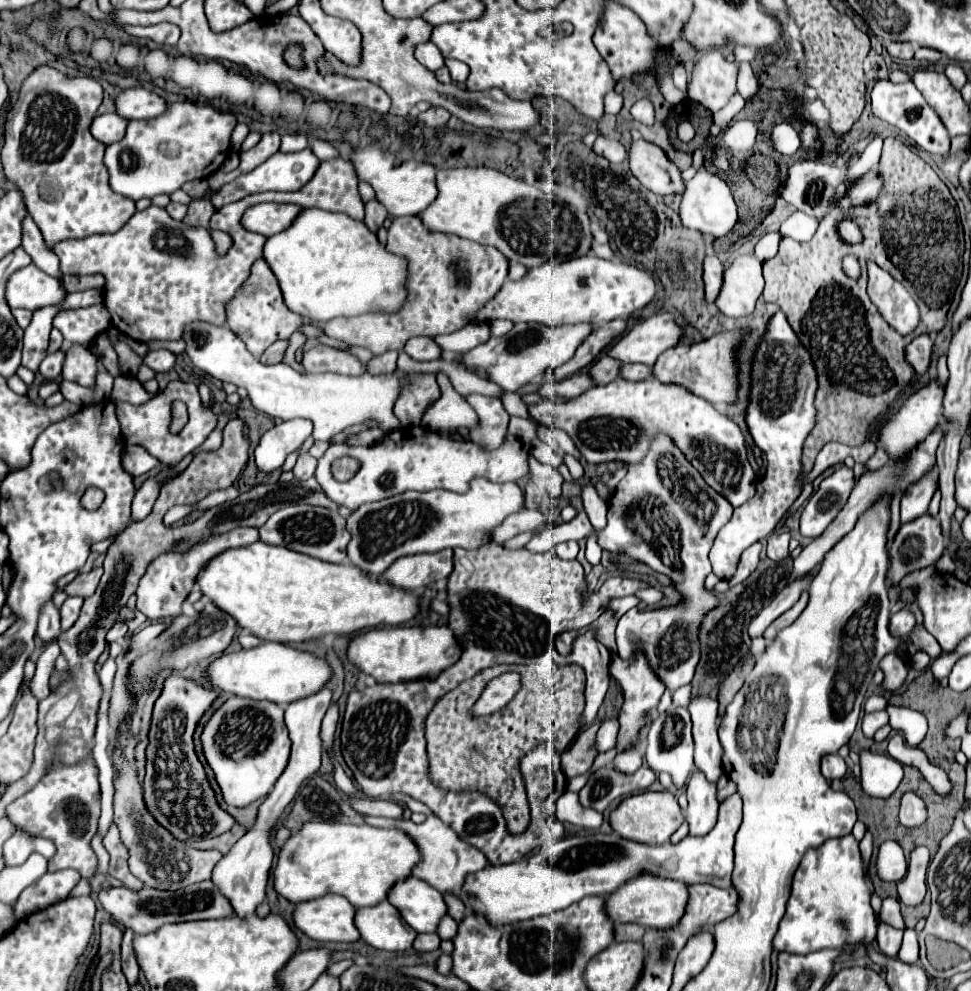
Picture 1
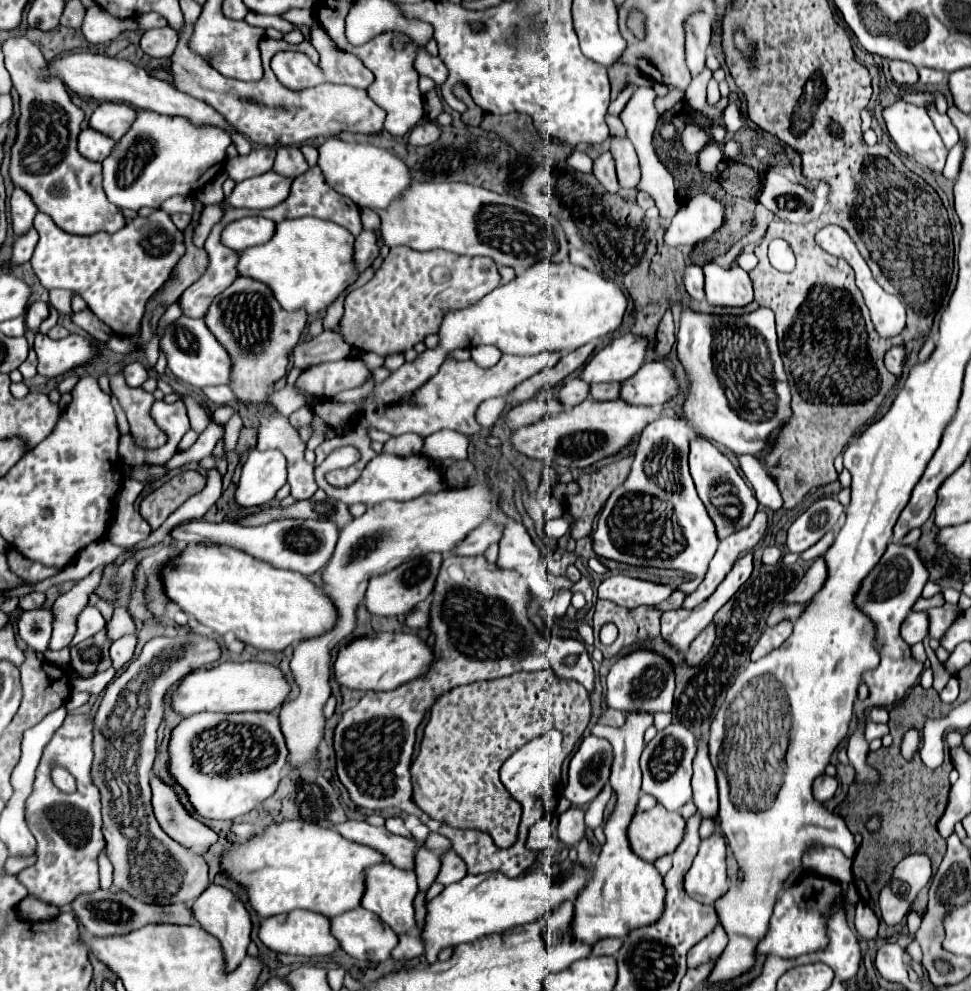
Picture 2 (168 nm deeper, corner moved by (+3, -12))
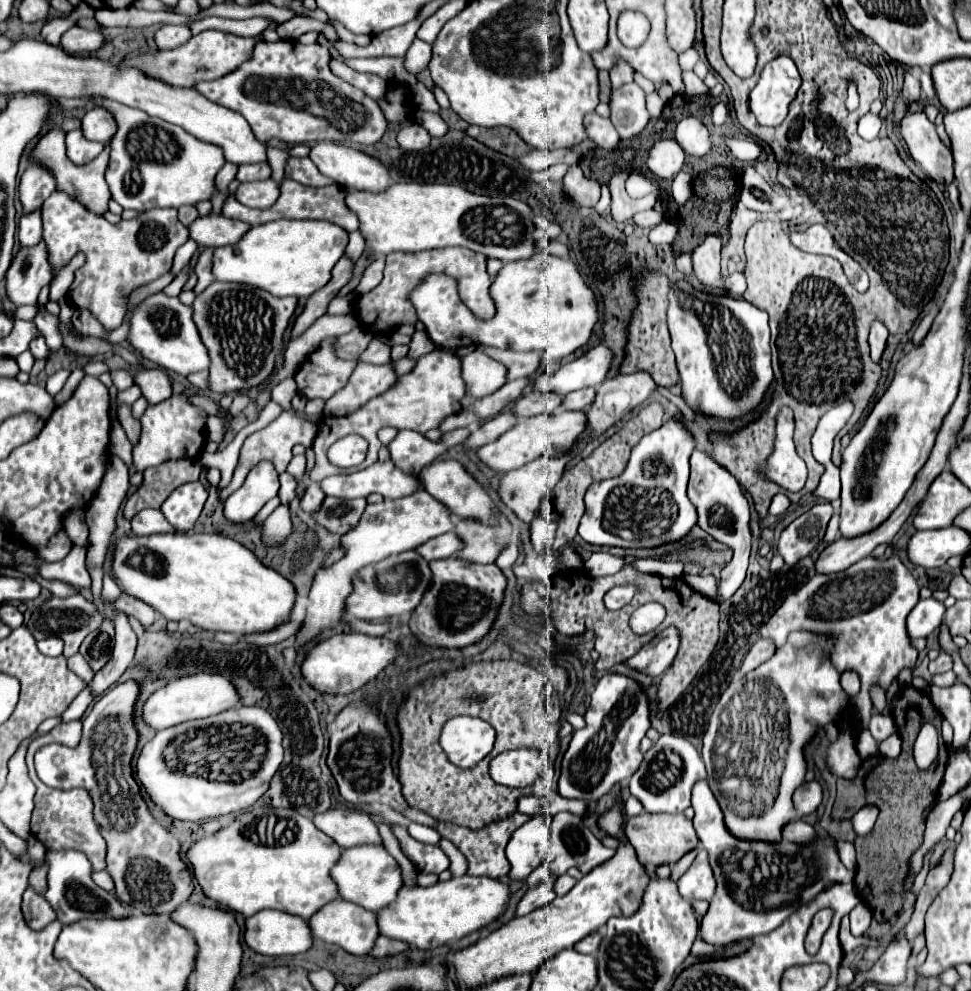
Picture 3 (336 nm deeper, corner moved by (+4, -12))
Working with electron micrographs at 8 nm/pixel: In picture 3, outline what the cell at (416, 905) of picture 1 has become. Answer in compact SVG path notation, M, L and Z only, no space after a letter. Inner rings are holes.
M375 843L355 845L351 849L341 849L341 857L331 869L331 879L335 881L337 893L341 899L347 899L355 905L361 905L367 911L383 909L383 905L389 905L391 901L395 901L395 891L399 891L399 887L403 885L401 867L385 851L383 845L375 845Z

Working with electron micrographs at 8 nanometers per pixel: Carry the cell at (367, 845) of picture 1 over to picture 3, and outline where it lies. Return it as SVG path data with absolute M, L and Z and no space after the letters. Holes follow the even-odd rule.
M261 807L261 815L277 815L293 819L297 833L293 841L285 845L255 845L241 835L241 829L259 817L257 811L245 811L235 817L235 821L213 835L191 843L185 851L185 859L191 865L193 877L203 889L203 895L219 903L223 909L251 917L261 909L279 909L303 919L311 917L315 909L321 909L323 903L337 899L335 881L331 881L331 865L339 857L341 849L325 833L315 829L311 819L301 817L295 809L271 809Z

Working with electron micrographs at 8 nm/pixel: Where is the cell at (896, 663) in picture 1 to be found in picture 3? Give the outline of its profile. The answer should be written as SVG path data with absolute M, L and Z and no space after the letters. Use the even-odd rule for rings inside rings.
M865 557L845 571L829 575L817 573L783 601L773 617L761 627L761 637L771 639L775 649L779 649L791 631L825 635L831 643L831 665L837 671L857 671L861 677L861 693L851 699L849 713L855 713L859 719L859 729L867 729L873 713L869 687L873 683L889 687L903 667L915 667L917 649L911 645L905 619L917 601L919 585L899 557Z

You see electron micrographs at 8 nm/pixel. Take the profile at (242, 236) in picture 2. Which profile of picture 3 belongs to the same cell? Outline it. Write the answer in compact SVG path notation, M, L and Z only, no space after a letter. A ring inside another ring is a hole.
M211 213L205 217L197 217L187 229L189 237L195 239L197 245L223 247L223 245L233 245L233 241L239 241L249 227L251 225L243 221Z

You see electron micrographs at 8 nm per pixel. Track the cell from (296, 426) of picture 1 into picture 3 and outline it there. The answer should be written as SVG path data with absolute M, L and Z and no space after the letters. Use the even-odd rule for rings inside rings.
M263 461L257 469L251 469L245 483L225 501L223 515L231 523L245 523L257 515L257 511L277 495L279 481L275 469Z

